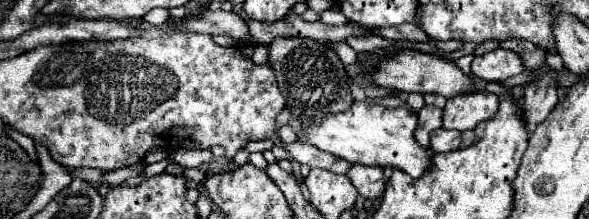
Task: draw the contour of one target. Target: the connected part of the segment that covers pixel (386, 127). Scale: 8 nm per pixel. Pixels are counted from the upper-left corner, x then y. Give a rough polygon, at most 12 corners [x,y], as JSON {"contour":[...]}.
{"contour":[[400,97],[354,101],[298,139],[416,179],[430,153]]}

